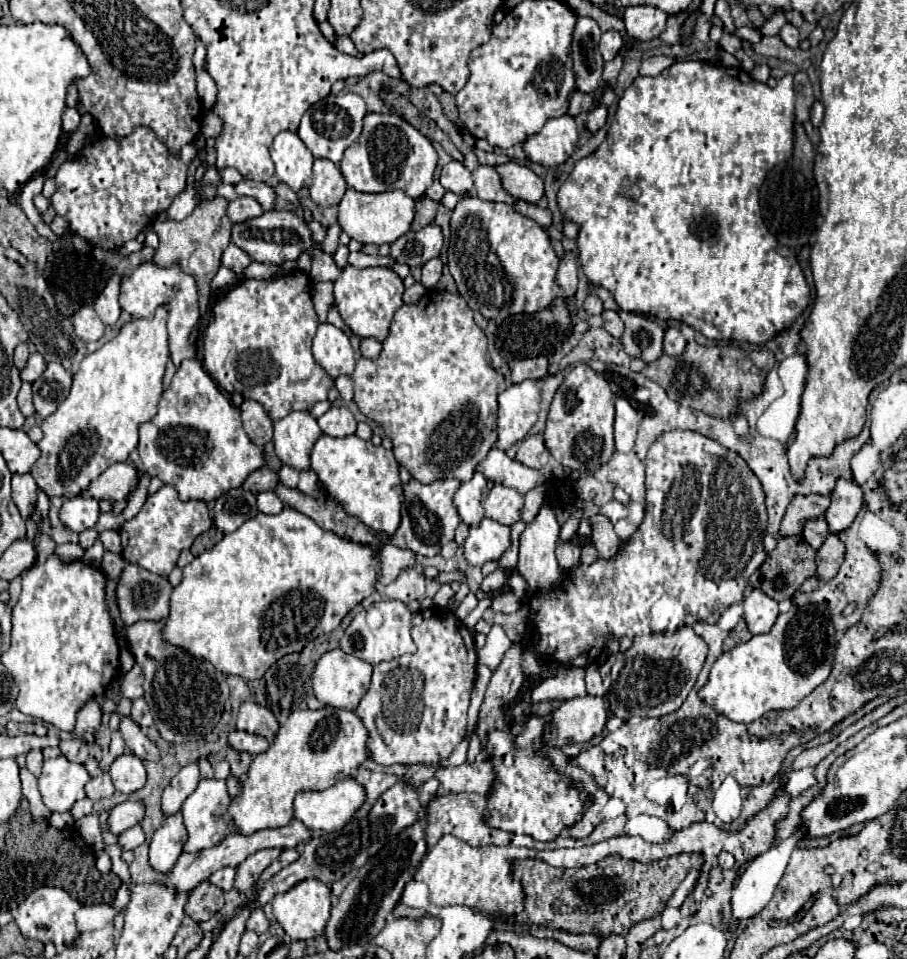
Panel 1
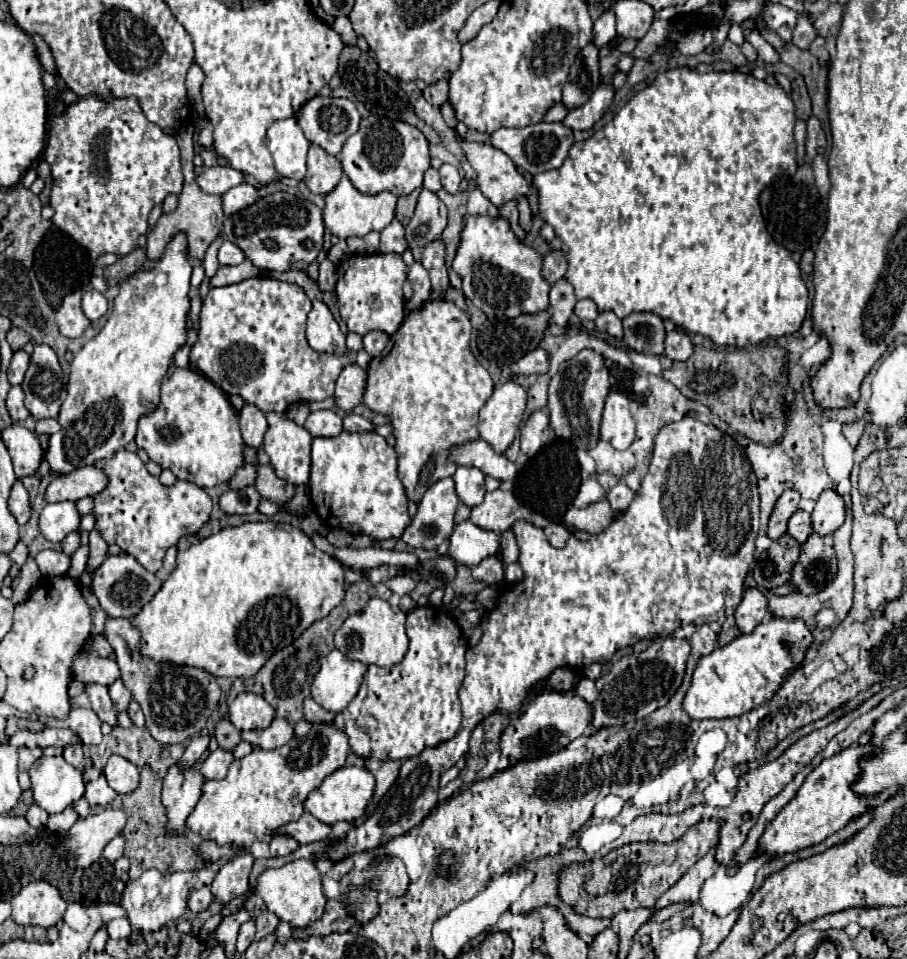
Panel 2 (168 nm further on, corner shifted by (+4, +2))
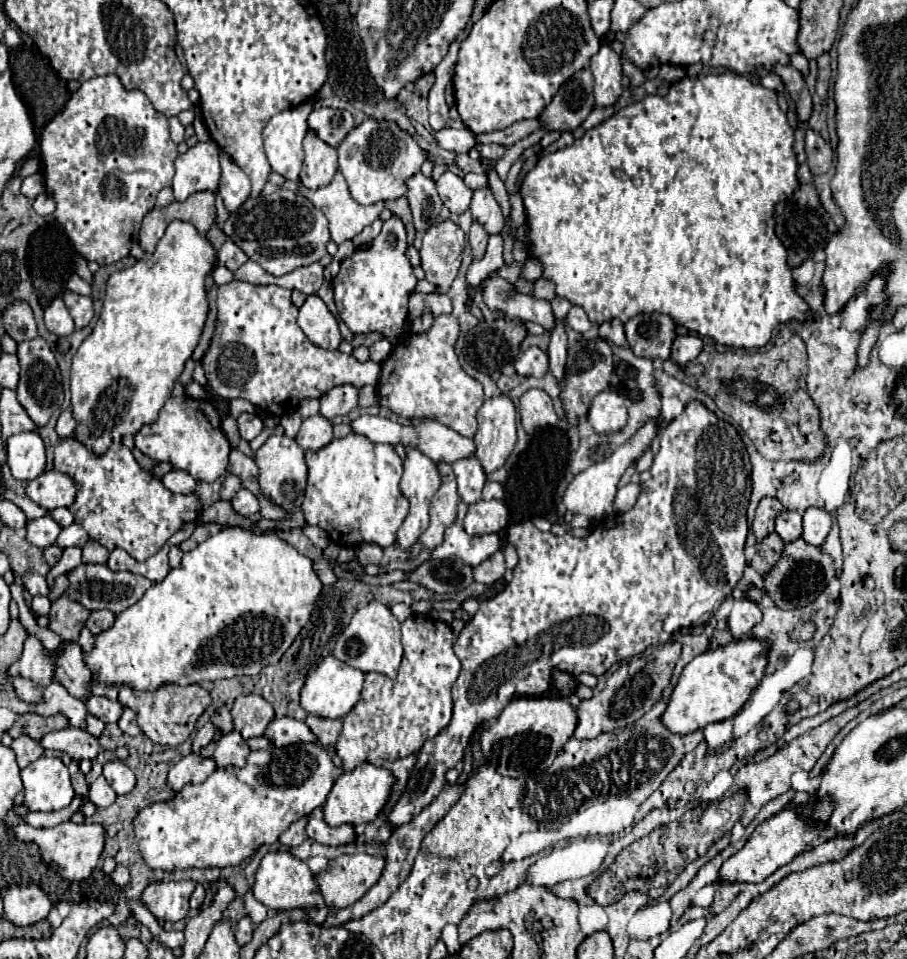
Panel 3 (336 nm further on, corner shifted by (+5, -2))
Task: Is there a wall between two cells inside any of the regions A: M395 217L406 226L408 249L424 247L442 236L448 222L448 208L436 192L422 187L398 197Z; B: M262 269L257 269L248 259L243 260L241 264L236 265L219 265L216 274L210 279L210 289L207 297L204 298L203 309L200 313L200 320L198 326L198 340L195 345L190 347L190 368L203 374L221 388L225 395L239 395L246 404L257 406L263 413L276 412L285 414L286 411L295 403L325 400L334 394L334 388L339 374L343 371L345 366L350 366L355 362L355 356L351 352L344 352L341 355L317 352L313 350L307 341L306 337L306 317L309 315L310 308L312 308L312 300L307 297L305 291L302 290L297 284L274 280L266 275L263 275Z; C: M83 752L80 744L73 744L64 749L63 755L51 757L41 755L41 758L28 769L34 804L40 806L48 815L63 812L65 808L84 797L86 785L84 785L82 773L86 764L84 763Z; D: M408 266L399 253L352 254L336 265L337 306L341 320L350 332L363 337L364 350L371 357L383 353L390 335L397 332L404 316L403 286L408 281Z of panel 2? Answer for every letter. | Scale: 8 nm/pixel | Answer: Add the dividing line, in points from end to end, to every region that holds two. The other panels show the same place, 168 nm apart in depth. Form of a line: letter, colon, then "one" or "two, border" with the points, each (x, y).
A: two, border (421, 188), (417, 194), (413, 215), (406, 224), (406, 227)
B: two, border (263, 275), (248, 277), (236, 283), (210, 287)
C: two, border (62, 755), (67, 762), (81, 773)
D: two, border (389, 335), (384, 331), (375, 329), (362, 336)

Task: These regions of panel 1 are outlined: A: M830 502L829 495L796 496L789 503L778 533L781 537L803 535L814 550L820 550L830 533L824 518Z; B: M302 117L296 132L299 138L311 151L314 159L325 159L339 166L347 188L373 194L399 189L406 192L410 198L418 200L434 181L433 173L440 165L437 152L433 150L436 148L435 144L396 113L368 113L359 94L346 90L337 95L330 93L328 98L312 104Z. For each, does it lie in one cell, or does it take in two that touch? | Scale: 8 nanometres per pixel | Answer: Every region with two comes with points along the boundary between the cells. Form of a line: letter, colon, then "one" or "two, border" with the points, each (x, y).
A: two, border (823, 516), (820, 515), (810, 519), (803, 526), (802, 534)
B: two, border (368, 113), (362, 118), (359, 137), (344, 151), (338, 164)

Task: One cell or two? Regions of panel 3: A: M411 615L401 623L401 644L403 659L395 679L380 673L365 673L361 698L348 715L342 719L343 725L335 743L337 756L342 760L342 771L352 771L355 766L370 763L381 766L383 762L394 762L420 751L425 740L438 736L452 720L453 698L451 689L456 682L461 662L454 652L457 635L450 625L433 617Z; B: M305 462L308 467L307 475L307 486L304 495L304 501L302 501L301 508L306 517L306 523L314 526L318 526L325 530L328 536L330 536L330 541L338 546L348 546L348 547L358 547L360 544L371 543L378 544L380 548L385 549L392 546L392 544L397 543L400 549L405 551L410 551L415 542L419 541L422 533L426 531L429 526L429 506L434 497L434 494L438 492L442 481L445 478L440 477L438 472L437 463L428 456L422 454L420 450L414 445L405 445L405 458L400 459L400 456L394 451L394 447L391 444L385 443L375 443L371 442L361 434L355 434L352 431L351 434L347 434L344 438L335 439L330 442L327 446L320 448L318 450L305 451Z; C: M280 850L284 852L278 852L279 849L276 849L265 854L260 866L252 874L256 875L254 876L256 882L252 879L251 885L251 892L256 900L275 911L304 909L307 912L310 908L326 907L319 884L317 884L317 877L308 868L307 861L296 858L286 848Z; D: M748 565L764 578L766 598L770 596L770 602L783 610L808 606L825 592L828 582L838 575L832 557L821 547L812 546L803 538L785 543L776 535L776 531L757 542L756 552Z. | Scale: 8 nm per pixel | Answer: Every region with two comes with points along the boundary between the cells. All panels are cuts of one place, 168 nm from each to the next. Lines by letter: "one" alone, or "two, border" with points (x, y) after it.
A: one
B: two, border (403, 459), (398, 486), (407, 500), (408, 511), (397, 529), (396, 542)
C: one
D: two, border (785, 543), (780, 559), (764, 578)

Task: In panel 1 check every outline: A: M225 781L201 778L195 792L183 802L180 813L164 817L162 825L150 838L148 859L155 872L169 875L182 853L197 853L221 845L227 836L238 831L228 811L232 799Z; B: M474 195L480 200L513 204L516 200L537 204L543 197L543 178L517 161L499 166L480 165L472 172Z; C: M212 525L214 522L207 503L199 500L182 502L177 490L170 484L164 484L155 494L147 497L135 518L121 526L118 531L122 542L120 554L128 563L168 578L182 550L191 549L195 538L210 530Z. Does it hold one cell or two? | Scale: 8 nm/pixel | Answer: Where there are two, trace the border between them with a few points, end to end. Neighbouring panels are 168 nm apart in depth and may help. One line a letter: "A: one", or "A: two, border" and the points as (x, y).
A: two, border (180, 812), (182, 824), (187, 833), (187, 839), (181, 848), (182, 852)
B: two, border (494, 167), (500, 176), (503, 186), (516, 199)
C: one

